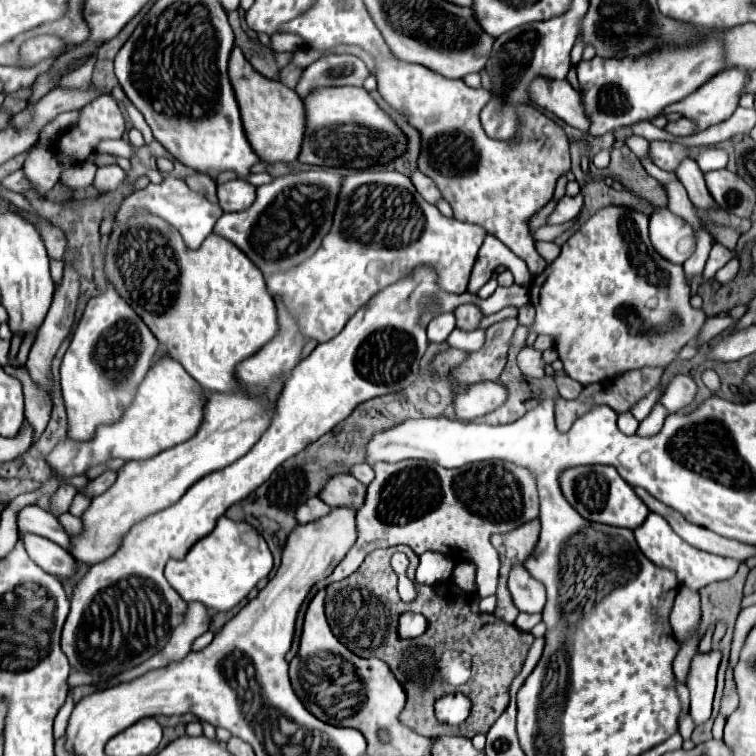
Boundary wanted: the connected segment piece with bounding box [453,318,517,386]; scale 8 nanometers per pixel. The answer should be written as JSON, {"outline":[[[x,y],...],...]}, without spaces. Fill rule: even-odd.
{"outline":[[[509,318],[503,322],[493,324],[487,328],[487,340],[485,346],[477,352],[471,352],[469,358],[455,368],[453,378],[457,384],[475,384],[485,380],[499,380],[499,374],[505,368],[507,362],[507,350],[513,338],[513,332],[517,328],[517,320]]]}

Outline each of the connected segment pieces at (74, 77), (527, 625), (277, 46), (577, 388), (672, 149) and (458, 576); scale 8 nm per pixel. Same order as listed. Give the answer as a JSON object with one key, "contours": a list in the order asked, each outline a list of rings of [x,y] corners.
{"contours":[[[[91,56],[83,66],[79,66],[79,70],[73,70],[73,72],[65,74],[65,78],[61,78],[61,84],[69,86],[69,88],[87,86],[91,82],[91,72],[93,72],[95,60],[97,60],[97,56]]],[[[521,612],[521,614],[517,616],[517,620],[515,620],[517,628],[519,628],[519,630],[527,630],[527,632],[529,632],[537,622],[541,622],[541,614],[523,614],[523,612]]],[[[275,34],[271,38],[271,44],[273,44],[275,52],[297,52],[297,50],[305,48],[303,38],[297,34]]],[[[563,374],[555,376],[555,384],[557,384],[559,394],[561,394],[563,398],[577,398],[577,396],[579,396],[579,392],[583,390],[583,386],[581,386],[579,382],[575,382],[573,378],[563,376]]],[[[653,140],[649,144],[649,158],[655,166],[659,166],[661,170],[667,172],[675,172],[677,166],[681,164],[681,160],[689,158],[687,154],[687,146],[679,144],[679,142],[661,142],[661,140]]],[[[471,562],[457,564],[455,570],[453,570],[453,580],[461,590],[471,594],[473,590],[477,590],[477,586],[475,586],[475,566]]]]}

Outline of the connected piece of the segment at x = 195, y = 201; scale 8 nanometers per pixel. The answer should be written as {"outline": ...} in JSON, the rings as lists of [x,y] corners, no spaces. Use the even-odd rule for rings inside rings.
{"outline":[[[167,176],[161,184],[149,184],[143,190],[133,192],[119,208],[117,220],[127,220],[129,216],[133,216],[133,212],[137,208],[147,208],[151,214],[167,220],[173,228],[177,228],[181,232],[181,236],[185,238],[185,244],[189,248],[199,248],[201,242],[213,232],[217,218],[223,214],[219,204],[211,204],[209,200],[205,200],[205,196],[201,196],[199,192],[193,192],[183,180],[173,178],[173,176]]]}

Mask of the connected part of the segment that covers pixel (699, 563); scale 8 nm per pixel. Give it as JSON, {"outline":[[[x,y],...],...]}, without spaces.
{"outline":[[[649,514],[645,518],[645,522],[635,530],[635,538],[637,538],[637,544],[641,548],[641,552],[657,566],[663,566],[663,568],[669,568],[669,570],[675,570],[677,578],[681,584],[693,588],[693,590],[699,590],[711,582],[717,582],[717,580],[727,580],[735,575],[738,570],[739,562],[731,558],[723,558],[723,556],[717,556],[717,554],[709,554],[709,552],[703,552],[703,550],[697,550],[693,548],[691,544],[687,544],[685,540],[681,540],[673,528],[669,528],[669,524],[663,520],[663,516],[659,514]]]}

